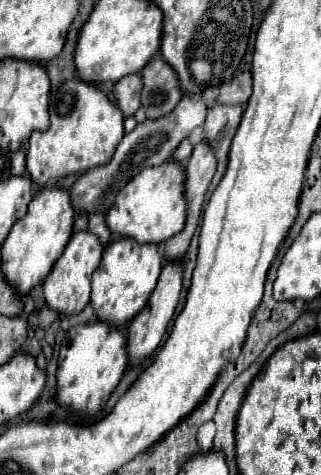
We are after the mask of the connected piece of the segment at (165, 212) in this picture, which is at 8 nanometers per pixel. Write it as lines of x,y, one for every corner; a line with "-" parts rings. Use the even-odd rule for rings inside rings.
167,161
159,167
145,167
133,177
117,195
113,209
109,209
105,221
113,233
121,237
133,237
145,243
165,243
169,237
181,233
185,225
185,183
183,167
175,161

